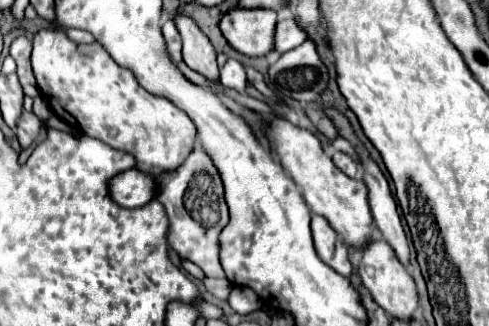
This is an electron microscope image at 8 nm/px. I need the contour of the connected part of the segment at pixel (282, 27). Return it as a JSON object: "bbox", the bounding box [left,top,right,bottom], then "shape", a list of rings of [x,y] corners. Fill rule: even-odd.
{"bbox":[274,19,306,53],"shape":[[[280,19],[274,29],[274,51],[286,53],[306,41],[306,33],[296,25],[294,19]]]}

